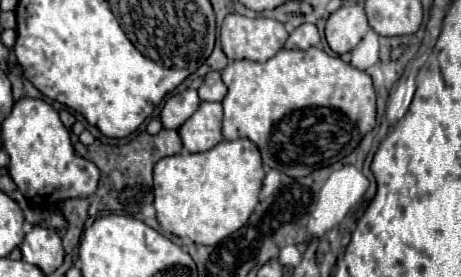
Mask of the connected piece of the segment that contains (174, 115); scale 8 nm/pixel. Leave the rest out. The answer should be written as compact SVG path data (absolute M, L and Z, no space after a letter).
M187 88L187 90L171 96L161 110L163 128L177 130L199 108L199 104L201 104L201 100L197 96L197 90L193 90L193 88Z

